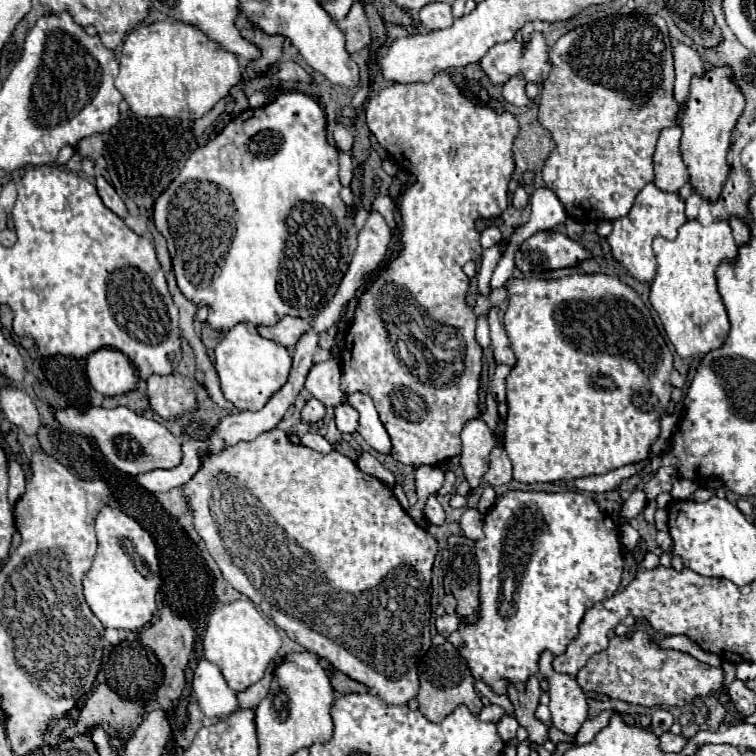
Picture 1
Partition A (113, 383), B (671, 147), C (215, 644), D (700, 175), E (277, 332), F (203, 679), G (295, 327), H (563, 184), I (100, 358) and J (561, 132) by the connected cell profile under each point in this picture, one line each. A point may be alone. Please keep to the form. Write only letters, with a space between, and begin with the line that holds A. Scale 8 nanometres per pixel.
A I
B
C
D
E G
F
H J

